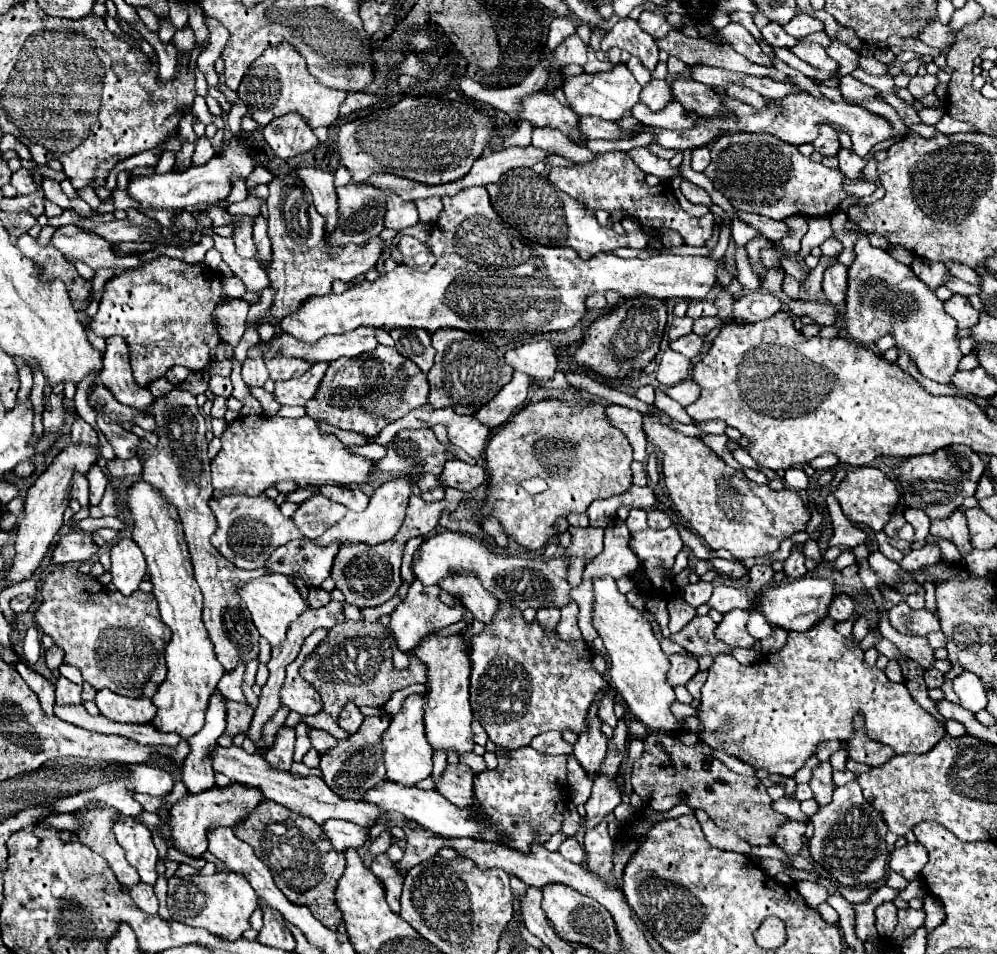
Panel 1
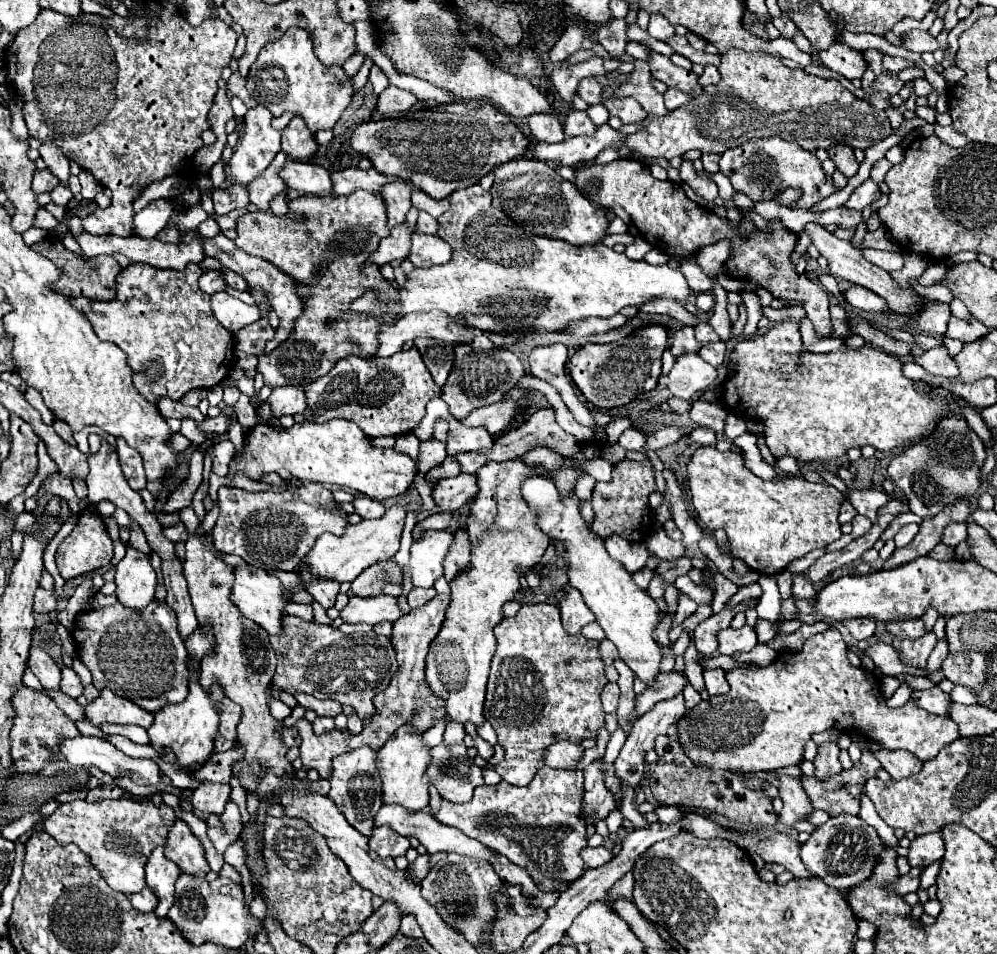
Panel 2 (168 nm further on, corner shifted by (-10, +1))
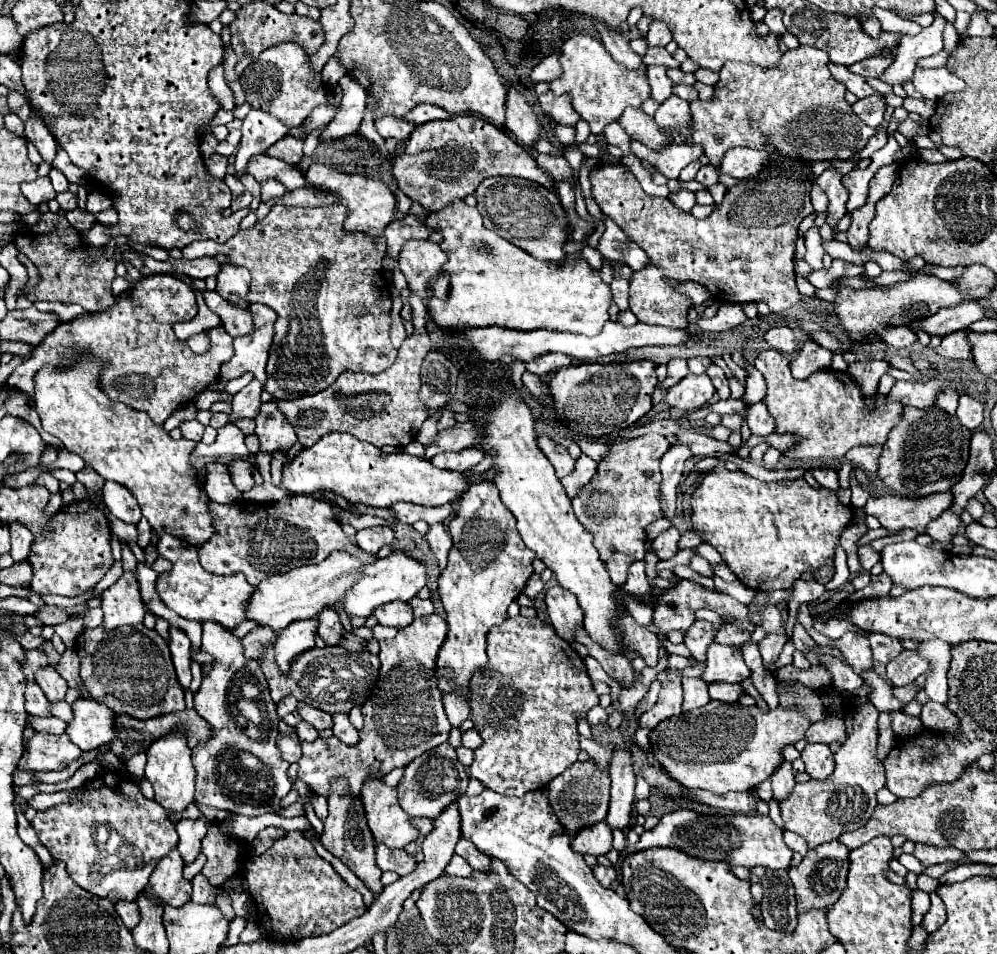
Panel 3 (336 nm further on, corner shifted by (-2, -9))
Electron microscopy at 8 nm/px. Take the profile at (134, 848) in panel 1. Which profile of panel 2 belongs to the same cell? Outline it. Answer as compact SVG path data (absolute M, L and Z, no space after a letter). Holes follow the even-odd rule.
M164 847L154 849L146 865L146 885L158 897L158 907L154 909L154 915L160 919L164 919L174 905L174 883L178 875L178 867L172 861L166 861Z

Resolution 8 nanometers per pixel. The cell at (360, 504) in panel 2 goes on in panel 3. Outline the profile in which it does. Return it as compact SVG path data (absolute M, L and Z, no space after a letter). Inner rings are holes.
M370 527L370 529L360 529L356 533L356 543L366 553L378 553L382 545L394 543L394 539L396 537L390 527Z

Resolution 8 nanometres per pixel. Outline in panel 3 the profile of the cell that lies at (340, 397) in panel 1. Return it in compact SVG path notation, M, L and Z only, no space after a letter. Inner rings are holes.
M410 291L408 303L412 307L414 333L398 349L398 359L394 361L392 367L388 367L378 375L344 371L330 387L326 387L326 391L318 391L302 399L278 401L278 409L286 415L286 419L294 427L302 447L314 445L328 431L346 431L360 441L370 441L376 447L384 445L404 447L416 439L420 425L428 417L428 409L424 403L420 403L418 391L422 387L420 365L426 353L432 349L432 343L424 333L426 331L424 301Z

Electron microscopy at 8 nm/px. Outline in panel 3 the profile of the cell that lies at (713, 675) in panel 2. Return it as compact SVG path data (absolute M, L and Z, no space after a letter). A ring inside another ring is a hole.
M710 683L708 693L710 693L710 699L734 703L734 701L738 701L738 695L742 693L742 687L740 685L730 685L730 683Z

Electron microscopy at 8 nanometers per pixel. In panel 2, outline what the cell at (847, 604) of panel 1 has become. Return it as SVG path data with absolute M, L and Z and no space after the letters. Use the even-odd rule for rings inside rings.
M844 621L844 627L850 631L850 635L856 641L864 641L874 635L876 623L874 621Z

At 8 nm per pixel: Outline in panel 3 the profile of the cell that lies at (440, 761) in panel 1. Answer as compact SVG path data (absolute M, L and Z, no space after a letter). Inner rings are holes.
M446 695L442 701L444 701L444 709L452 727L460 727L460 723L470 717L470 707L462 697Z

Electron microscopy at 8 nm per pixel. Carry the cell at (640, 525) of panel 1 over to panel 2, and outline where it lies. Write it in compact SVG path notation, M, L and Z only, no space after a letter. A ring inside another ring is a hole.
M684 577L676 579L676 589L690 595L698 605L712 605L714 593L706 585L694 585L694 583L684 583Z

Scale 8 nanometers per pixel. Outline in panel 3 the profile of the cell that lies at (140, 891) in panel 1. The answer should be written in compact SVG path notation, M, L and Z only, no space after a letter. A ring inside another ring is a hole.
M120 901L118 905L114 905L118 915L122 917L124 925L128 929L134 929L138 925L138 919L140 919L140 911L138 911L138 905L136 903L126 903L126 901Z

